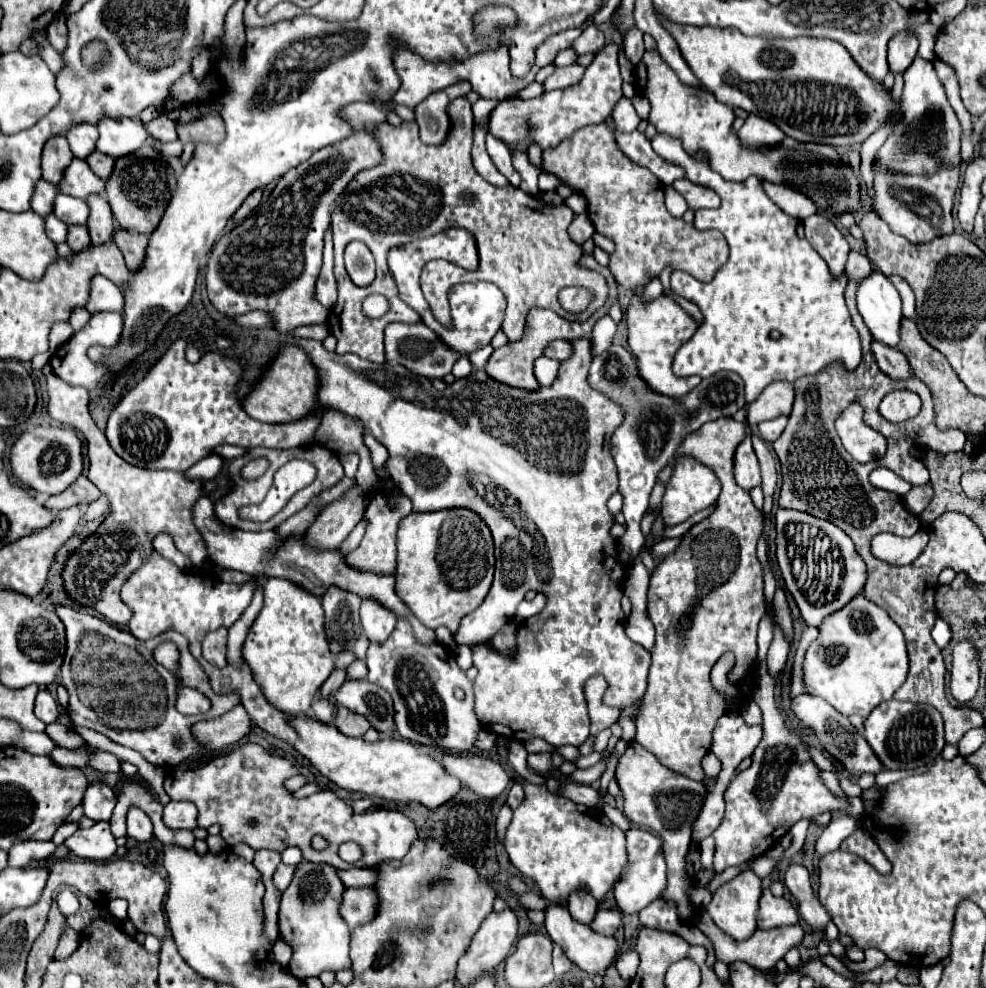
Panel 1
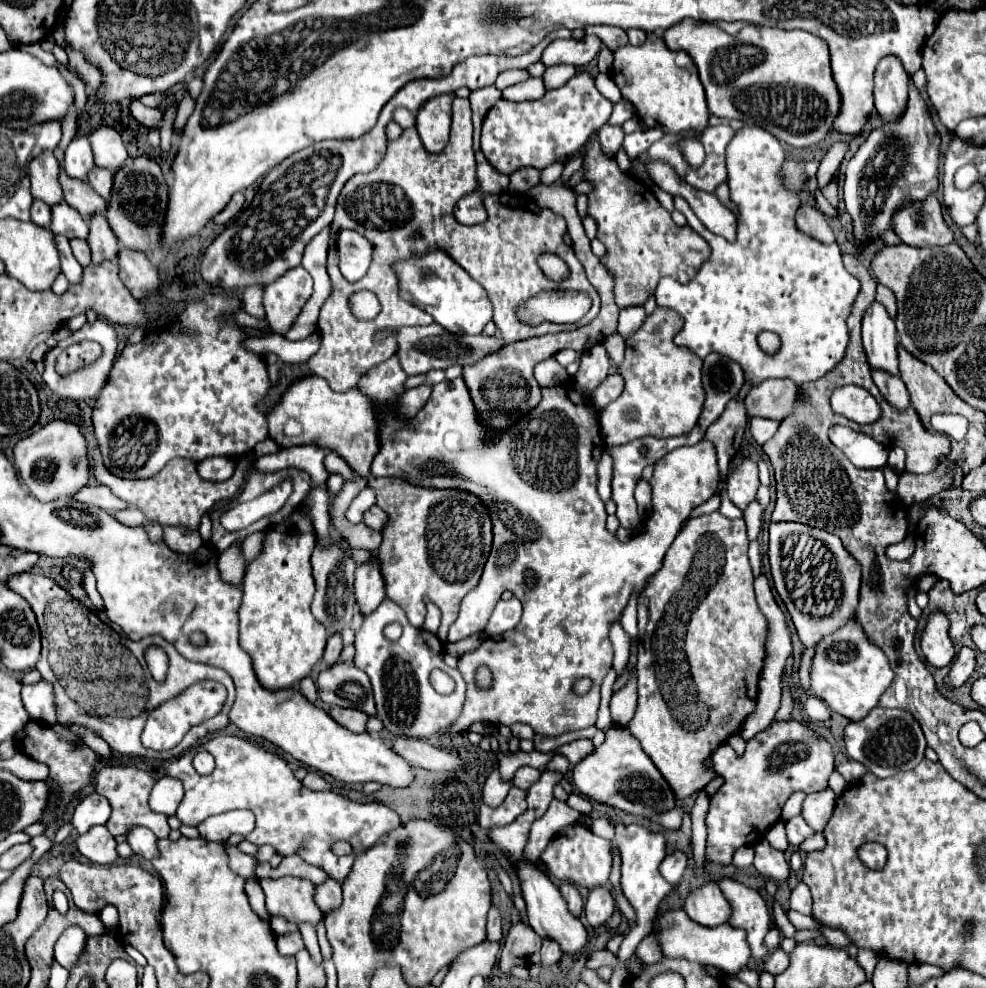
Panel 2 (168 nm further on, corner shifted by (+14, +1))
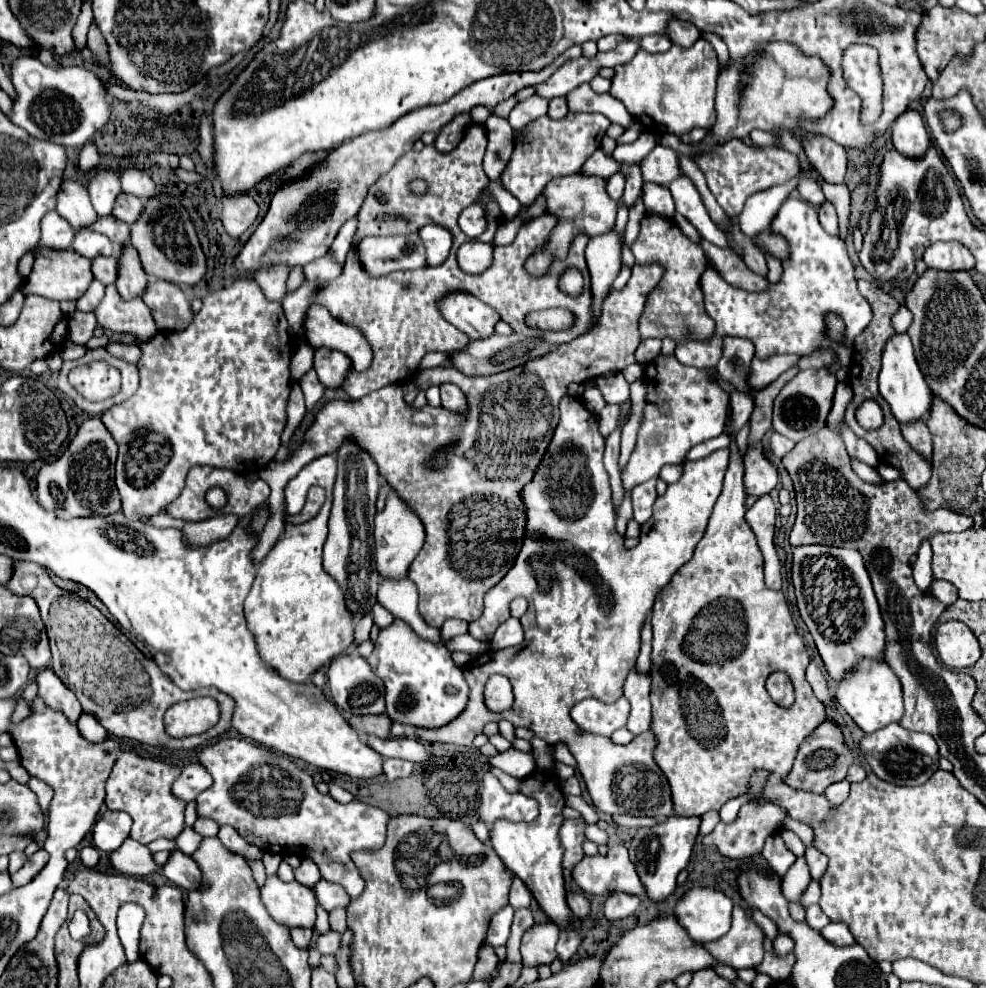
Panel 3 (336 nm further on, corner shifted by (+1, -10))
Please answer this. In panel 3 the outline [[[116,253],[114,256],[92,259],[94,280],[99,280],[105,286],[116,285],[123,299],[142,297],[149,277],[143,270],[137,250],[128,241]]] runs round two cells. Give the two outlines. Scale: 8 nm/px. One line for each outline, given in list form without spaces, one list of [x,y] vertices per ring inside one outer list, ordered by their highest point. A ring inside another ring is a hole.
[[[128,241],[116,253],[118,269],[114,285],[119,295],[126,300],[142,297],[149,277],[143,270],[137,250]]]
[[[99,256],[91,262],[93,278],[103,285],[111,285],[117,280],[118,256]]]

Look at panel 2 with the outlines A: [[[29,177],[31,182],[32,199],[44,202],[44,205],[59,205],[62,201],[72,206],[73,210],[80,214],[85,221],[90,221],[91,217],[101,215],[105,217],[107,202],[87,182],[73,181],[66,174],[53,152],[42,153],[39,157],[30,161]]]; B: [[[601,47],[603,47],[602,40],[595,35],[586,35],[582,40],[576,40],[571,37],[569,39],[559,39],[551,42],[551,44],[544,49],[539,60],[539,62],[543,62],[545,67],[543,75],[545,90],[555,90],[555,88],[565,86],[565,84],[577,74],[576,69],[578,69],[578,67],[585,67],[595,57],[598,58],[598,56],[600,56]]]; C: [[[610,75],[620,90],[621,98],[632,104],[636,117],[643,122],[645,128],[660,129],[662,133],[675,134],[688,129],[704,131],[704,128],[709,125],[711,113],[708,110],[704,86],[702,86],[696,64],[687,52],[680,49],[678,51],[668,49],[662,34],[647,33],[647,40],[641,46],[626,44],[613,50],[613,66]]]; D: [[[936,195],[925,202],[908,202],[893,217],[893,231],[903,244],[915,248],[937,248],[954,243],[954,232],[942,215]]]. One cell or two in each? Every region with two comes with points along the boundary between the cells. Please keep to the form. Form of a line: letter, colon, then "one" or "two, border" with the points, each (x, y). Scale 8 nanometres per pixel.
A: two, border (62, 168), (58, 179), (62, 186), (64, 200)
B: two, border (576, 68), (573, 65), (557, 64), (545, 69)
C: one
D: one

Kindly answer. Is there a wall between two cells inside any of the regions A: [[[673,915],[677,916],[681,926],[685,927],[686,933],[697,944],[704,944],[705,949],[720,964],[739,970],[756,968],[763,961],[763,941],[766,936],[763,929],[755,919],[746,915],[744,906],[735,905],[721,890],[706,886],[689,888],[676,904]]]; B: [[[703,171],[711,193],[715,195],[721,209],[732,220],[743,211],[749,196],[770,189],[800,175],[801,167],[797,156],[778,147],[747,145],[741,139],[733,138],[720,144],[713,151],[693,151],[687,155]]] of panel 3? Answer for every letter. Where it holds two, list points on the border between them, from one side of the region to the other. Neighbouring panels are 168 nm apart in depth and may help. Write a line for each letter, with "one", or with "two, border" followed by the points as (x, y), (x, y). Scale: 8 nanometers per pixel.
A: two, border (735, 905), (731, 910), (731, 925), (729, 929), (724, 935), (704, 944)
B: one

